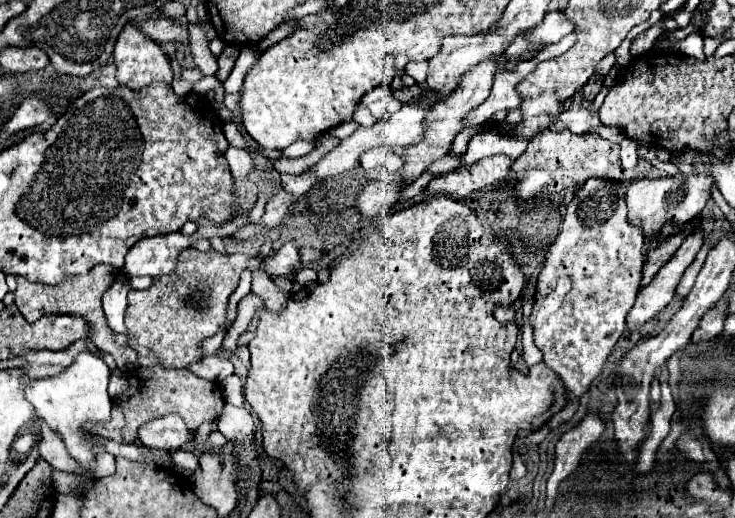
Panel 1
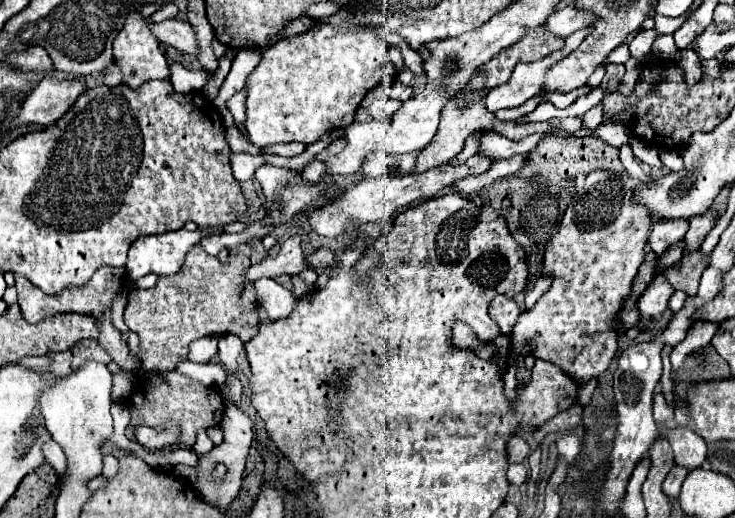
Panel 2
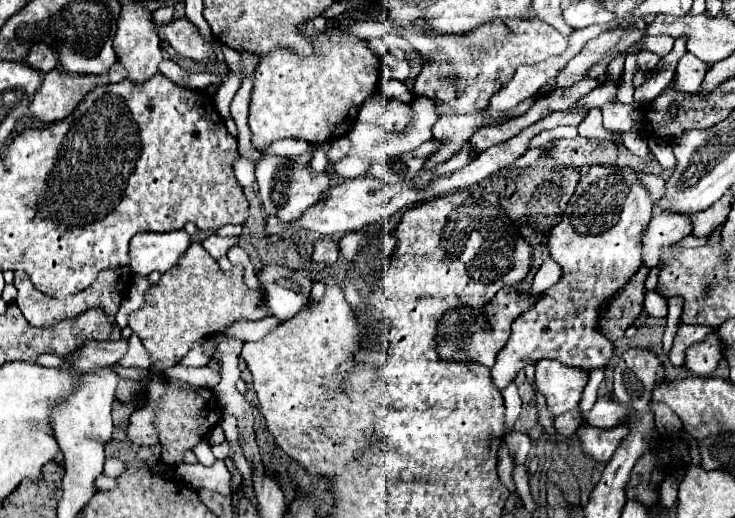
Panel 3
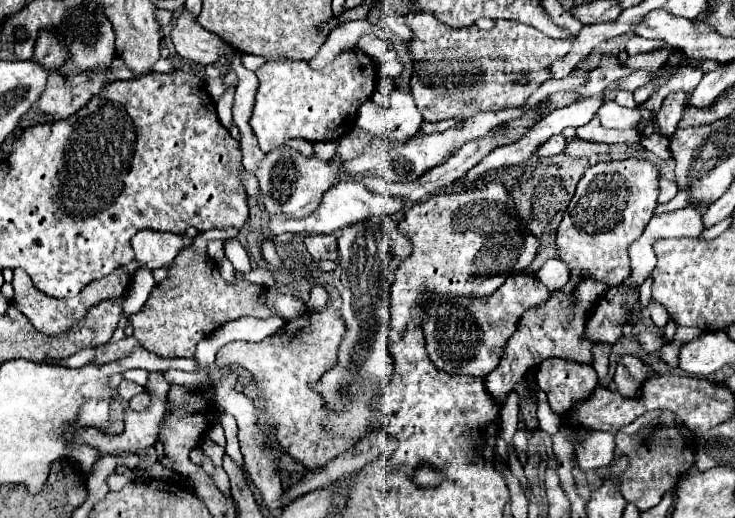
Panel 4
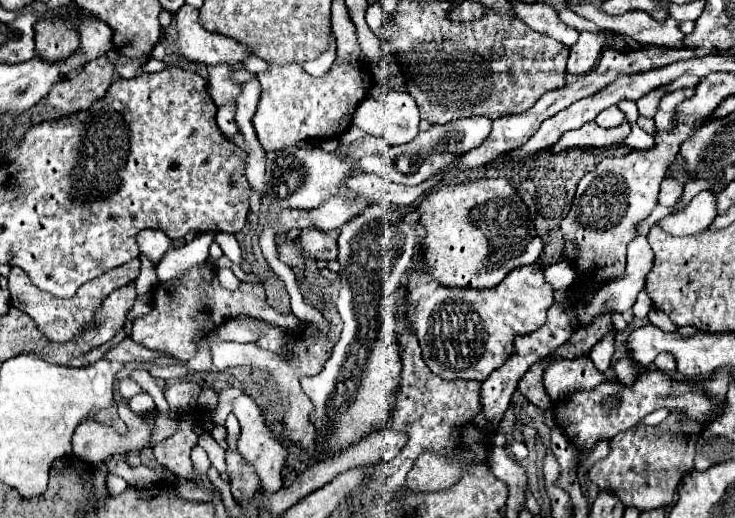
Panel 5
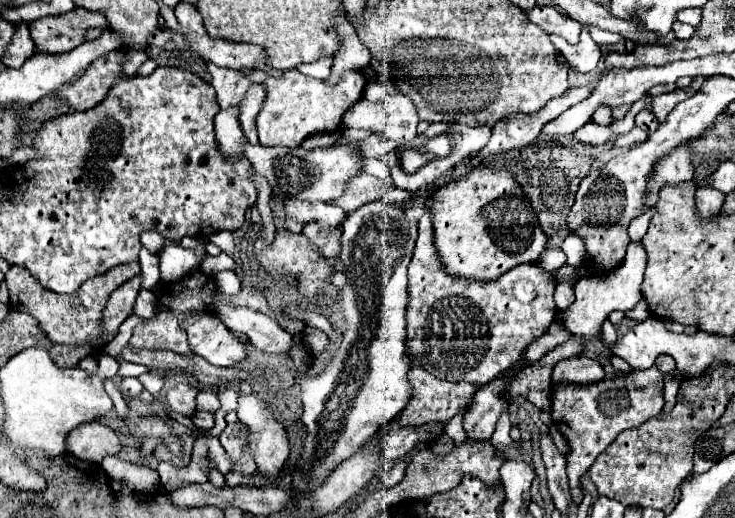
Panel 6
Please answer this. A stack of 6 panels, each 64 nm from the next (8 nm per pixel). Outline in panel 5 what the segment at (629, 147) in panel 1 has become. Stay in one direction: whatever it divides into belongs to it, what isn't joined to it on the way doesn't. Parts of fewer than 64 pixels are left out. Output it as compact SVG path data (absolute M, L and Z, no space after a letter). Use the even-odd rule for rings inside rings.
M664 178L662 180L662 194L658 198L660 204L666 204L666 206L674 206L680 196L682 196L682 188L684 188L684 182L682 180L674 180L674 178Z

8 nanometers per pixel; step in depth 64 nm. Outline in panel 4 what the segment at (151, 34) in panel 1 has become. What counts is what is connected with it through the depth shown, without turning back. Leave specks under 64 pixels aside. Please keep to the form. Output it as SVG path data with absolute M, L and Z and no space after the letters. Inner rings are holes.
M182 12L178 16L170 28L170 38L182 58L202 64L214 64L220 56L232 50L226 42L222 42L222 38L204 30L190 12Z

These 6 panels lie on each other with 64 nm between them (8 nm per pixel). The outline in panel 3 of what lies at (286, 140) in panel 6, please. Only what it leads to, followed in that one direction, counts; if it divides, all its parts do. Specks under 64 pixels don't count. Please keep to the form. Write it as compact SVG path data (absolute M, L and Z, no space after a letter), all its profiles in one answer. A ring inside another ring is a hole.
M348 16L338 20L334 28L312 38L314 52L310 56L298 56L292 50L272 50L270 54L260 58L260 64L254 70L254 88L250 98L250 130L252 130L252 146L256 150L266 148L274 140L296 138L306 140L310 144L322 144L324 140L344 136L356 120L356 114L362 102L375 92L380 77L380 56L370 48L370 44L358 36L348 36L346 28L356 22L356 18Z

